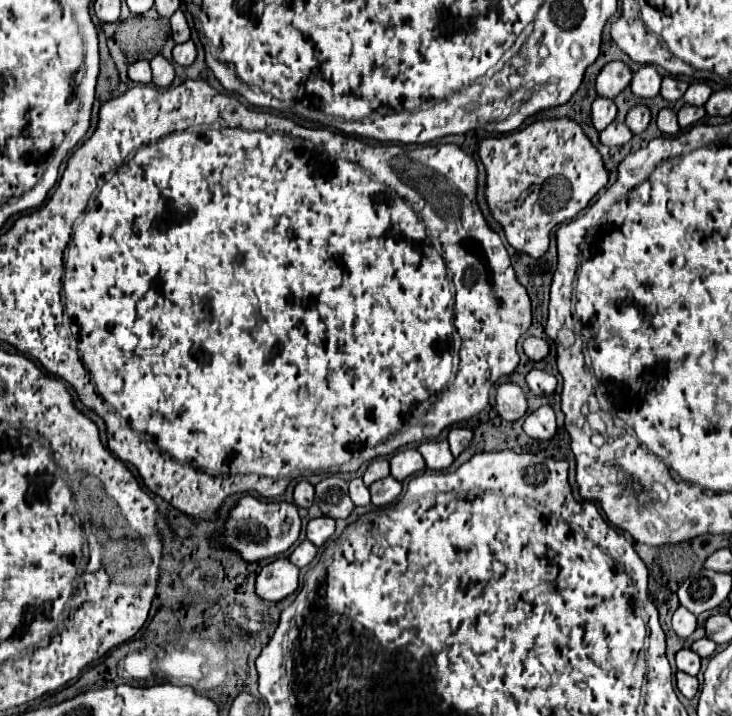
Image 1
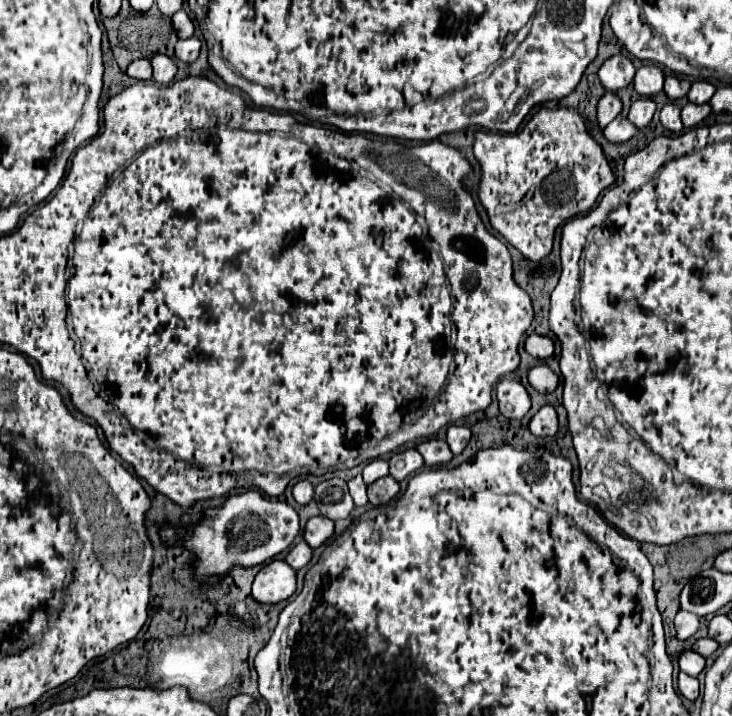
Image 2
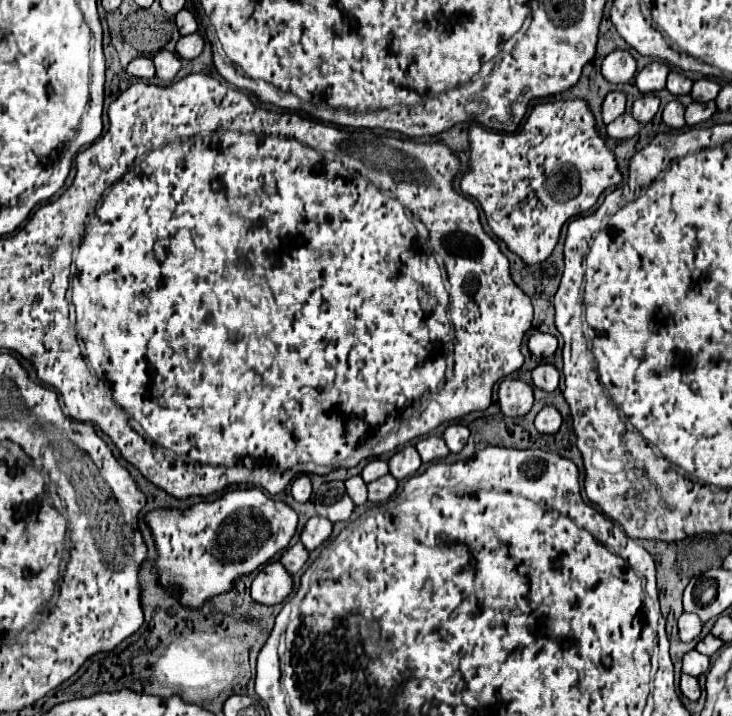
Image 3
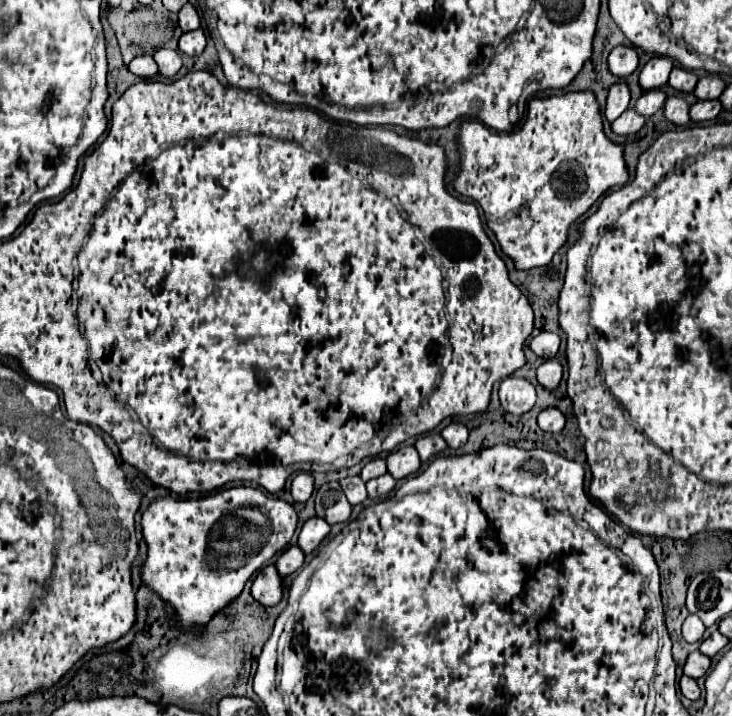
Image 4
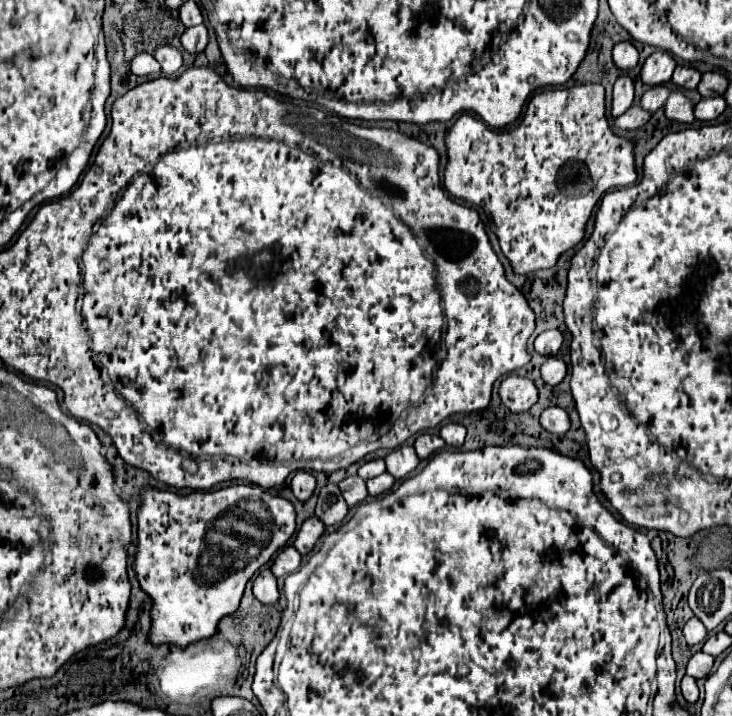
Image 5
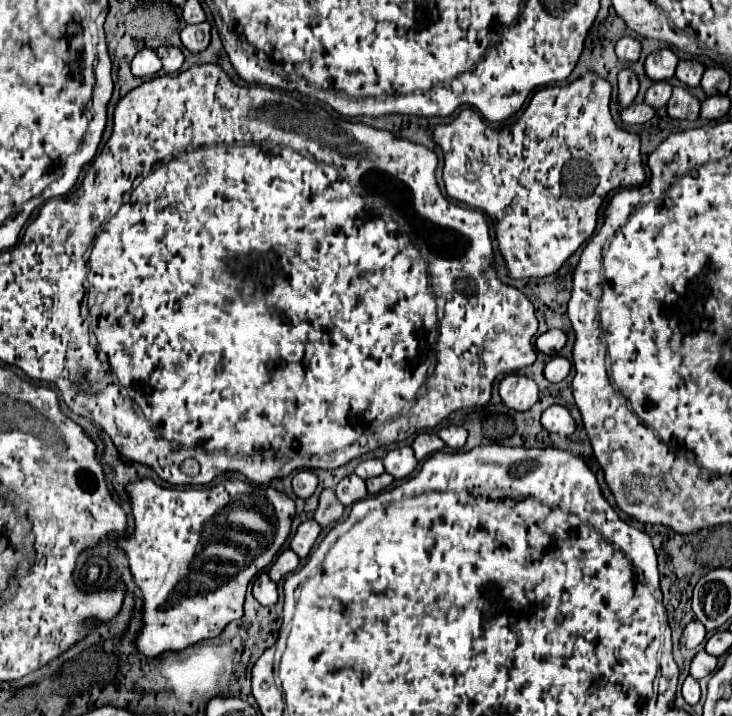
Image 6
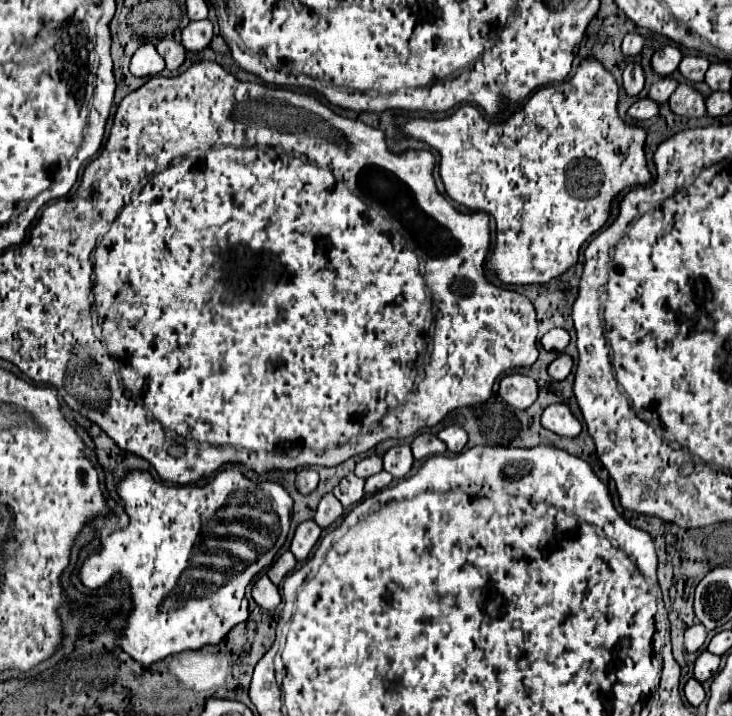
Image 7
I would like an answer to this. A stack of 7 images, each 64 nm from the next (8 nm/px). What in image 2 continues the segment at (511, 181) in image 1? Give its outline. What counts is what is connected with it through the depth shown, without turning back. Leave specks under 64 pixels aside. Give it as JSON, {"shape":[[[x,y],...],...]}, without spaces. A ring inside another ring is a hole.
{"shape":[[[542,108],[516,134],[484,134],[476,132],[474,156],[482,166],[480,202],[484,204],[492,226],[526,258],[538,262],[552,250],[554,230],[566,220],[592,208],[598,194],[614,182],[614,174],[602,154],[600,144],[586,132],[584,118],[576,110],[546,110]]]}

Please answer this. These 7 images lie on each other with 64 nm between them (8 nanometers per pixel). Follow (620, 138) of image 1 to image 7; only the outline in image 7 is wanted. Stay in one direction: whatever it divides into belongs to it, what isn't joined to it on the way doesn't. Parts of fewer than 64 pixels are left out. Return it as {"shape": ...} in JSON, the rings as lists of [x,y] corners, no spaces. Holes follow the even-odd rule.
{"shape":[[[644,98],[644,100],[638,100],[634,102],[630,108],[628,108],[628,118],[630,120],[648,120],[652,116],[658,114],[658,104],[652,102],[650,98]]]}

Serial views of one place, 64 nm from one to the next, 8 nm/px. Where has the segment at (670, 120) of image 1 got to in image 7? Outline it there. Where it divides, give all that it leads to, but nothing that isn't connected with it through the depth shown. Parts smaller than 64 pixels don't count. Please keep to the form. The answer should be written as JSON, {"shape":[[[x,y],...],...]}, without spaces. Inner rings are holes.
{"shape":[[[680,84],[670,96],[670,110],[684,118],[700,118],[706,114],[704,98],[700,92],[690,88],[688,84]]]}

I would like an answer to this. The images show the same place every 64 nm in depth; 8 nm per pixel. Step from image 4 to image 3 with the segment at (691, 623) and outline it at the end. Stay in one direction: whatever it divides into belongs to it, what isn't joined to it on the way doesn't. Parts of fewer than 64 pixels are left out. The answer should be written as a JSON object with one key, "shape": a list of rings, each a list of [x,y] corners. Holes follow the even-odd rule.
{"shape":[[[684,612],[678,618],[678,634],[680,634],[682,642],[690,642],[690,640],[698,638],[700,630],[702,630],[702,622],[700,622],[698,616],[692,616],[692,614]]]}

